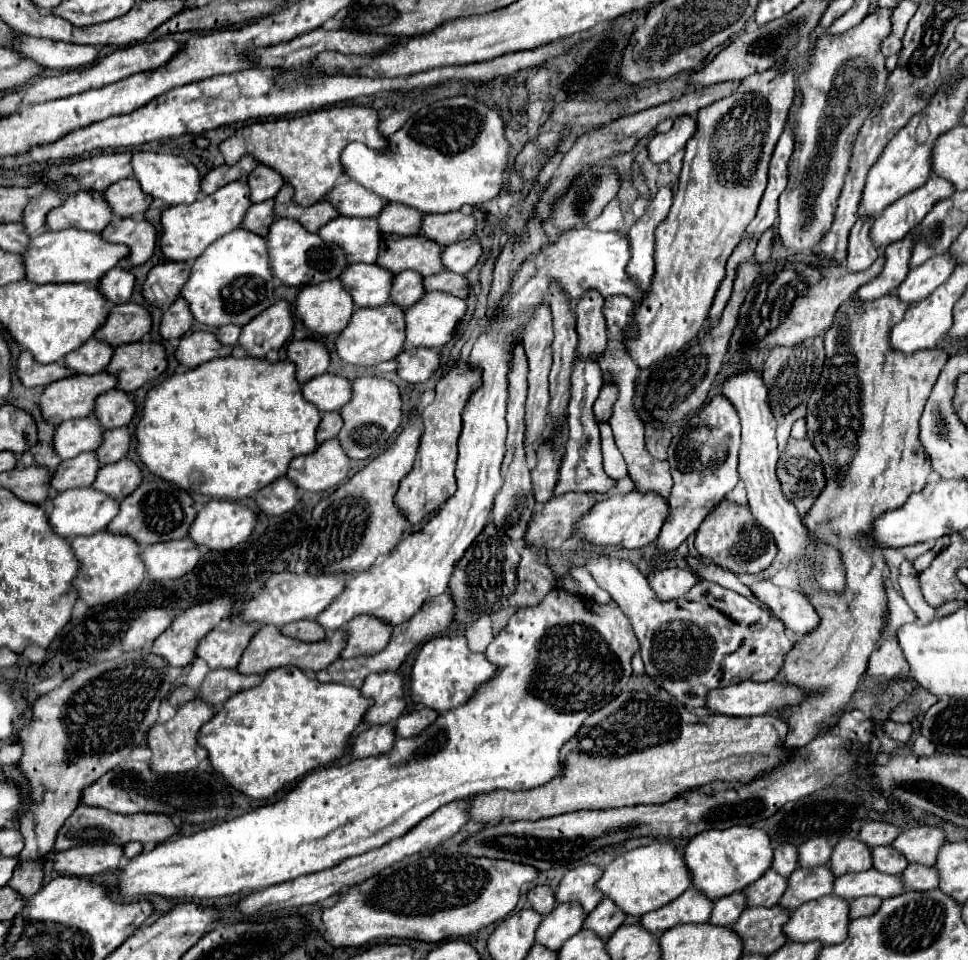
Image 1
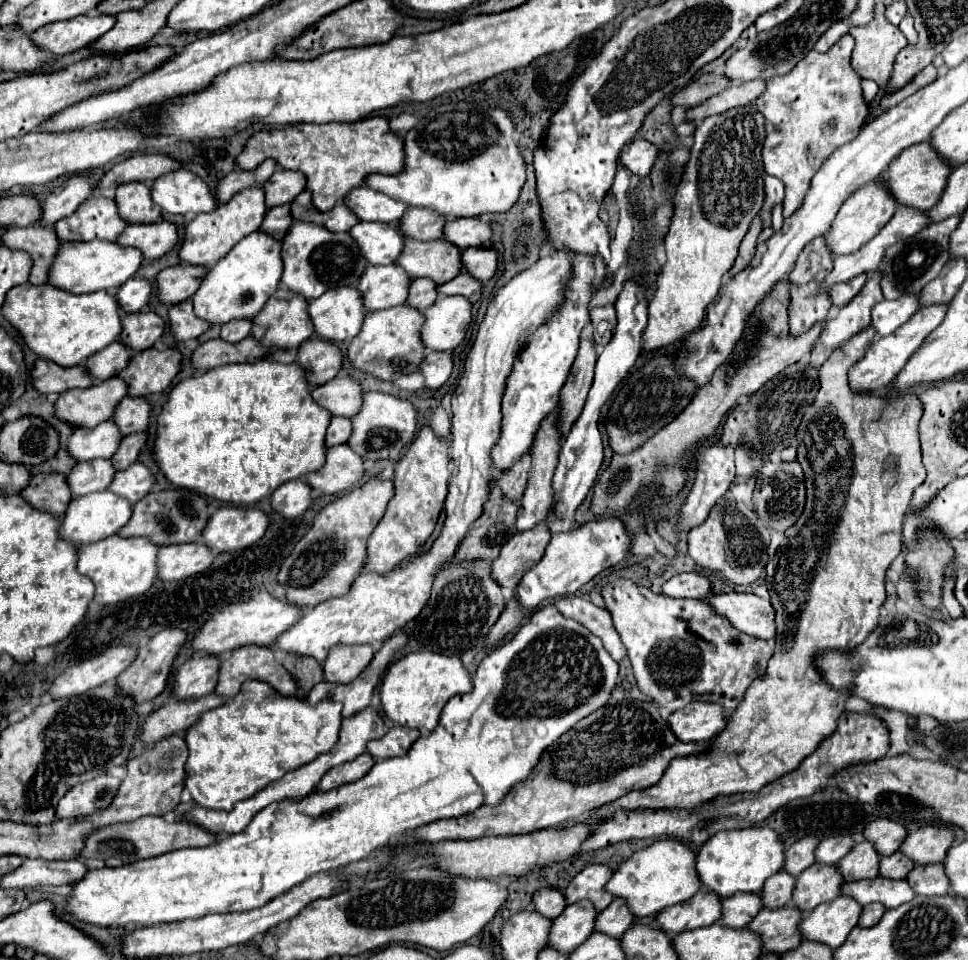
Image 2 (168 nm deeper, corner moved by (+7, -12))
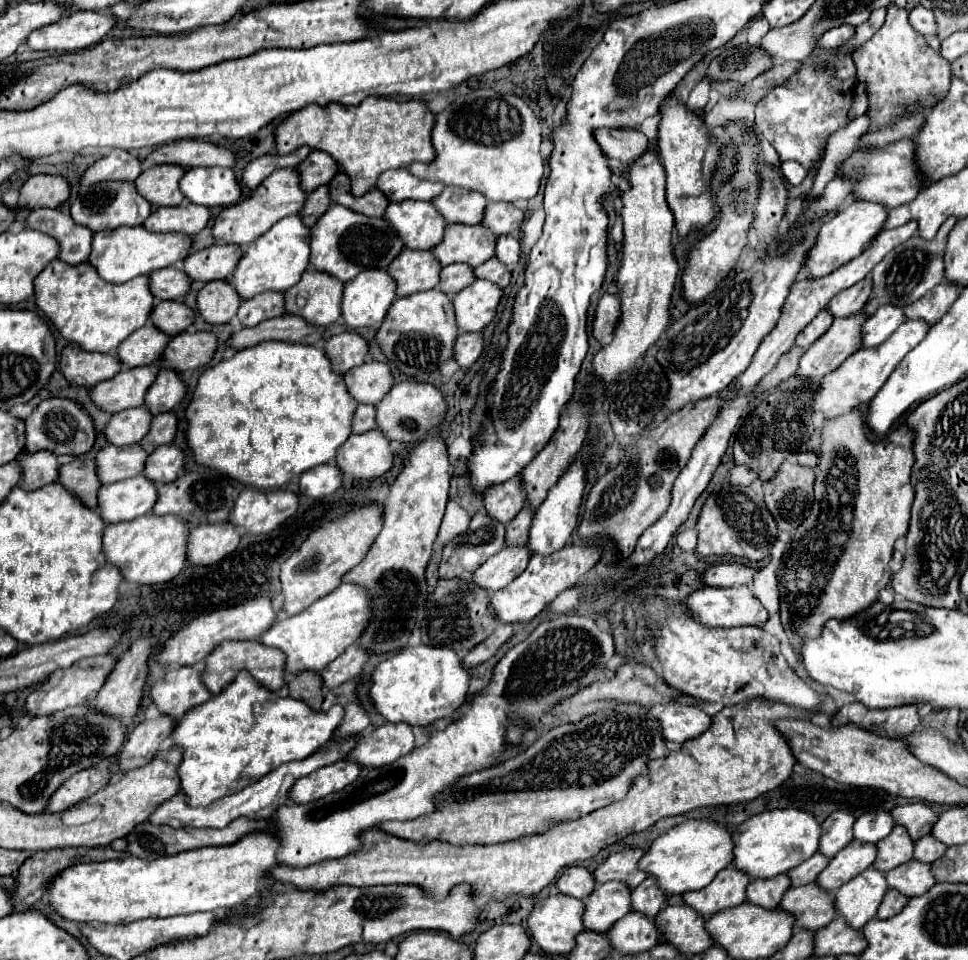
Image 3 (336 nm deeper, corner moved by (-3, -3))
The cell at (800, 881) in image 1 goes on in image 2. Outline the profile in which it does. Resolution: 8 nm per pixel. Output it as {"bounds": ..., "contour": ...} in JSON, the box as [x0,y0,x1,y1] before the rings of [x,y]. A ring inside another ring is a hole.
{"bounds":[792,864,842,912],"contour":[[[812,864],[798,876],[792,902],[802,912],[812,912],[818,904],[834,900],[840,894],[842,884],[842,876],[834,864]]]}

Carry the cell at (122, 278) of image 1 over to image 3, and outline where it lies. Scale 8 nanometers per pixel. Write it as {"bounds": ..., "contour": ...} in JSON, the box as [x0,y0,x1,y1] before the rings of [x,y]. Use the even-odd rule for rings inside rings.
{"bounds":[150,267,190,299],"contour":[[[166,267],[164,271],[156,271],[150,275],[150,291],[154,299],[180,299],[184,293],[188,293],[190,279],[174,267]]]}

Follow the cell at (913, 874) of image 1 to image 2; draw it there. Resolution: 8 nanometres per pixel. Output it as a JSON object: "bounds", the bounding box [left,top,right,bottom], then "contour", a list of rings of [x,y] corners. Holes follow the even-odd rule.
{"bounds":[906,864,950,896],"contour":[[[918,864],[906,878],[916,894],[934,896],[946,894],[950,880],[946,880],[944,864]]]}

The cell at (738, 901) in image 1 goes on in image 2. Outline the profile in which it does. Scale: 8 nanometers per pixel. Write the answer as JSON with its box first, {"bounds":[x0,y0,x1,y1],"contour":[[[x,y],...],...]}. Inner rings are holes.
{"bounds":[722,894,764,928],"contour":[[[758,894],[754,896],[730,896],[730,900],[724,900],[722,910],[722,924],[728,928],[744,928],[754,920],[754,916],[764,908],[762,898]]]}

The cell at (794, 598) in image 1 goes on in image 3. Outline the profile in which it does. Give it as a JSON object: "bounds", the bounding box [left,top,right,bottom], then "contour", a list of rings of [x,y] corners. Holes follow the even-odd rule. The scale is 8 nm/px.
{"bounds":[688,585,768,627],"contour":[[[746,585],[714,589],[702,587],[690,593],[688,613],[694,613],[708,627],[740,627],[768,621],[766,607]]]}

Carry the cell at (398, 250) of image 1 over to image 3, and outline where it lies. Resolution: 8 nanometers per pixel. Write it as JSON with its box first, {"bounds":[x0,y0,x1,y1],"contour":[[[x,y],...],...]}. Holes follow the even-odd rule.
{"bounds":[430,225,496,269],"contour":[[[448,225],[442,241],[430,251],[442,267],[450,263],[466,263],[474,269],[494,255],[492,239],[496,237],[488,237],[488,247],[482,237],[488,237],[488,231],[480,225]]]}

